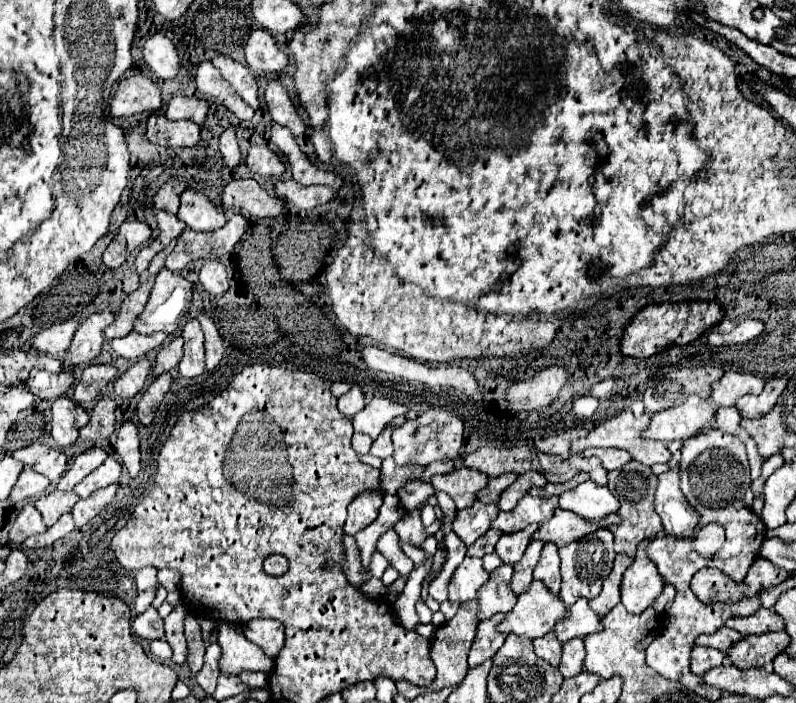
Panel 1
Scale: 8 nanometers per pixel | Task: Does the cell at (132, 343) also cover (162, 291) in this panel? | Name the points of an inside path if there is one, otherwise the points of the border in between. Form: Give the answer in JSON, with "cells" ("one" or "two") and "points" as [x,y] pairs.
{"cells":"two","points":[[133,330],[136,331],[136,333],[141,333],[142,335],[152,335],[152,333],[157,333],[160,331],[163,331],[168,335]]}

